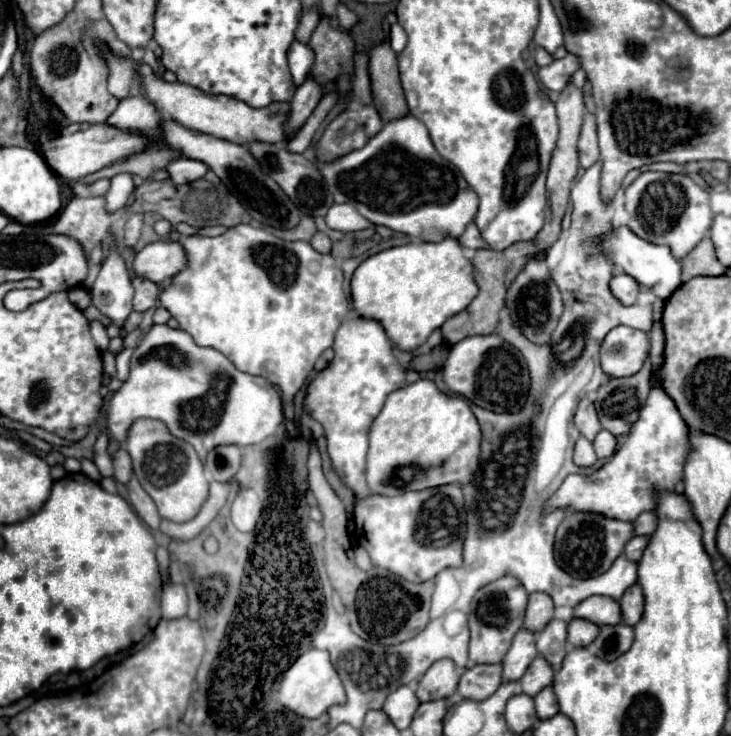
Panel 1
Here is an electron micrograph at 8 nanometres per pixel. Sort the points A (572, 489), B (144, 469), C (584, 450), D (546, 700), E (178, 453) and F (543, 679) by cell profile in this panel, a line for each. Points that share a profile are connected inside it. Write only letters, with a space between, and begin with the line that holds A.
A
B E
C
D
F

